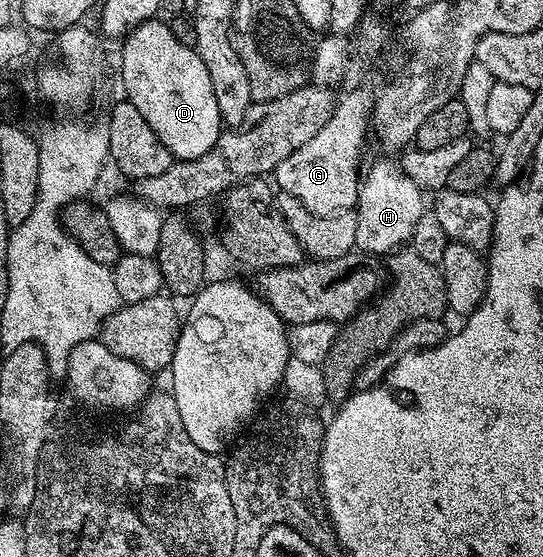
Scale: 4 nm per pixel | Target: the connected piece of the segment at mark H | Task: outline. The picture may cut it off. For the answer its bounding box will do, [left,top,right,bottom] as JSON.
[356,159,425,257]

